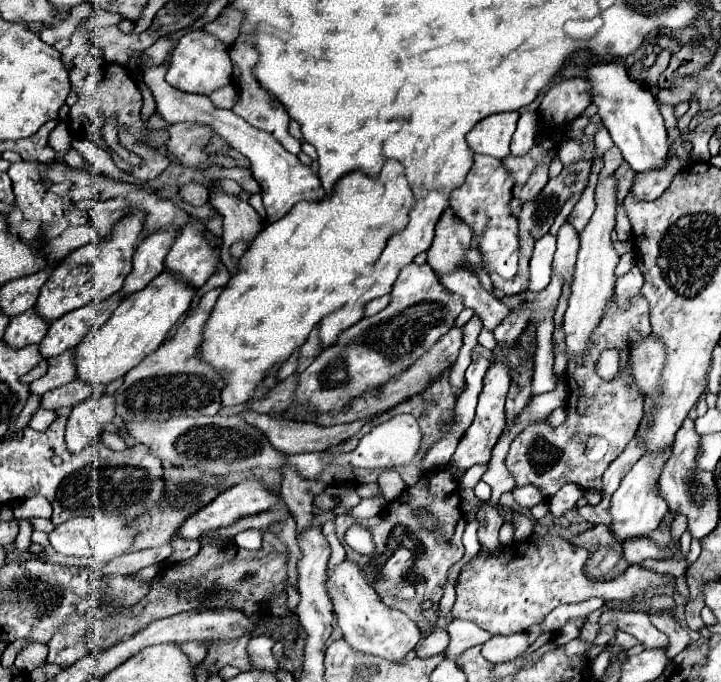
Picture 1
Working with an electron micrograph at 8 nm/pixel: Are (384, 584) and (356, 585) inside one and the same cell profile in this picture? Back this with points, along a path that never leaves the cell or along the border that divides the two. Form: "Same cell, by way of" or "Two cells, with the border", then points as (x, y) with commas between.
Two cells, with the border (346, 559), (357, 562), (368, 583), (377, 591), (379, 598), (382, 600)

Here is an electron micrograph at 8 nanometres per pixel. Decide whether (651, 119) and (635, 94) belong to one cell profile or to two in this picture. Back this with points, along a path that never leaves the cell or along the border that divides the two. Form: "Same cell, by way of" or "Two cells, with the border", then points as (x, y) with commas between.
Same cell, by way of (640, 108)

